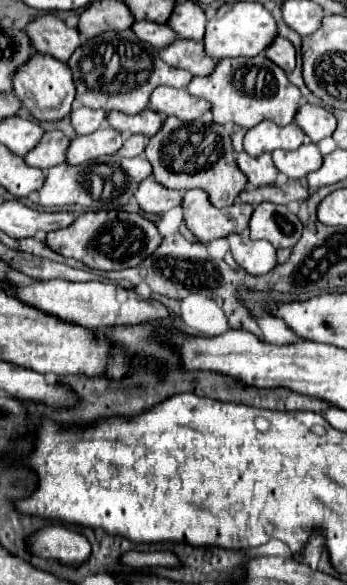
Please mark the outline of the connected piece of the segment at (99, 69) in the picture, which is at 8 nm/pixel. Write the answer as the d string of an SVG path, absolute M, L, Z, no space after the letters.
M132 30L128 32L106 32L104 36L96 36L92 40L86 40L74 54L72 60L68 62L72 74L74 74L74 84L76 84L76 104L78 106L86 106L86 108L102 108L106 112L110 110L120 110L120 112L128 112L128 114L138 114L142 112L148 102L150 102L150 94L154 88L158 86L172 86L172 88L186 88L190 84L190 80L194 78L190 72L180 70L180 68L172 68L168 66L162 58L160 52L138 40L136 34Z

